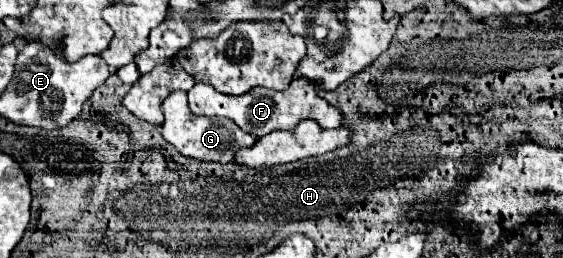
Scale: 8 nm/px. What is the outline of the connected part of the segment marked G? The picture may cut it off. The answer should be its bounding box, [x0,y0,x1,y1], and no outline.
[161,92,253,164]

